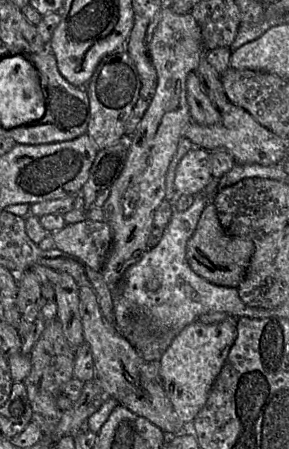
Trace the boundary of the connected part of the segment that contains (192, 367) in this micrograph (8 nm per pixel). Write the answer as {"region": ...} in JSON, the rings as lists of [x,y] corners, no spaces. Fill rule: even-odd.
{"region":[[[231,316],[216,324],[205,324],[197,320],[183,329],[160,357],[160,382],[176,414],[184,423],[192,423],[206,403],[236,339],[237,321]]]}

